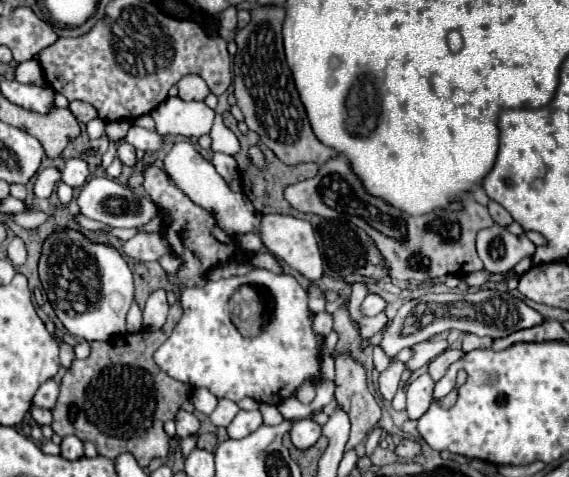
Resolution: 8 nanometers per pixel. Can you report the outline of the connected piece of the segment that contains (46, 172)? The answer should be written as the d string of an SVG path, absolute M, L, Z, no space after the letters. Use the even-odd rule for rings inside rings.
M56 167L42 169L34 184L34 196L40 199L49 198L56 189L56 181L62 177L62 171Z

